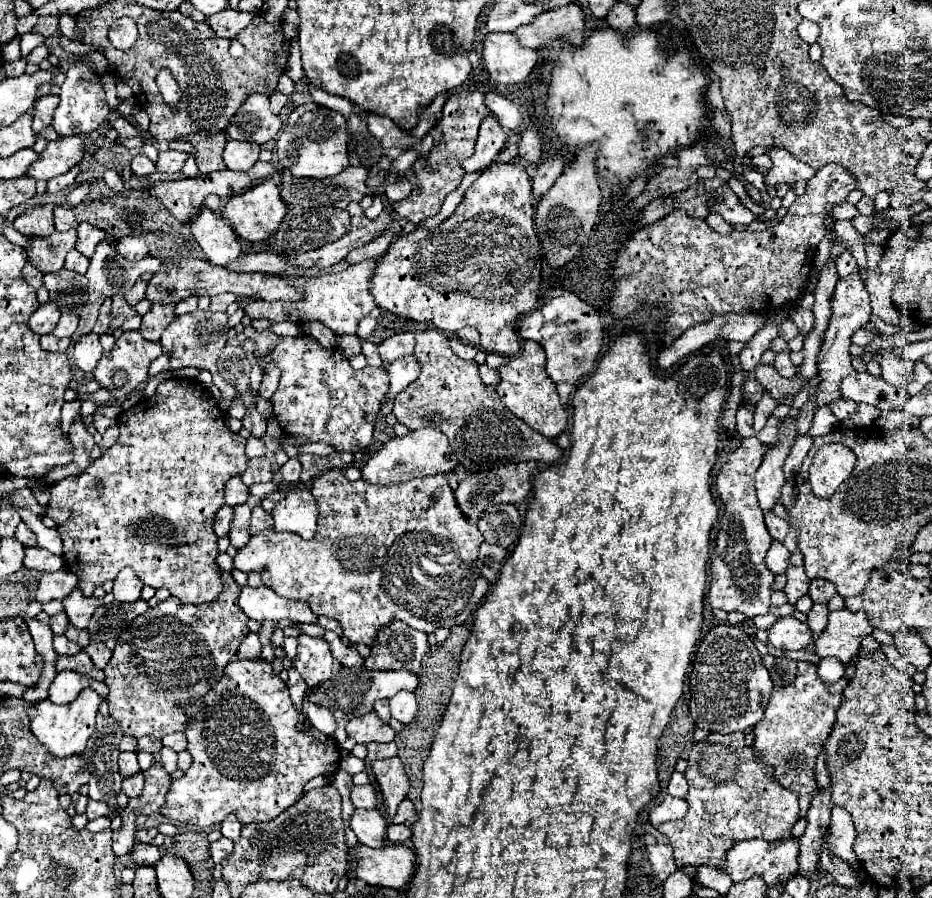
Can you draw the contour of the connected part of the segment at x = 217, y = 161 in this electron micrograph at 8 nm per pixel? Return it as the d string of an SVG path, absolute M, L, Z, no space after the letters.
M218 132L208 138L202 138L200 134L190 134L186 140L196 148L196 164L202 174L226 168L222 162L222 150L226 146L224 134Z

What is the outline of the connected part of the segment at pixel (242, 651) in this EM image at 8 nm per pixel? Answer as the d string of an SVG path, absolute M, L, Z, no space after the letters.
M254 632L246 634L246 636L242 638L242 642L240 642L238 656L256 656L256 654L260 654L260 652L262 652L262 650L260 650L258 634L254 634Z

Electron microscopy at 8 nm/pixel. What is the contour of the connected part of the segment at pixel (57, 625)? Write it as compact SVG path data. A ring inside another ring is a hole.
M60 612L60 614L56 614L56 616L50 618L50 628L52 628L54 634L64 634L66 628L68 628L68 624L70 622L68 622L68 618L66 618L64 612Z

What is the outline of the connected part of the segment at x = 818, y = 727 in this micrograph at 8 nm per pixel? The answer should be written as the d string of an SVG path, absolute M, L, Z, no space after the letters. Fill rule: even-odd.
M798 662L798 672L792 684L774 688L764 718L754 728L754 752L760 764L772 766L774 780L798 794L800 798L800 818L806 818L812 796L816 794L814 764L816 756L822 752L826 738L832 732L836 710L842 700L842 690L848 684L846 678L840 678L832 684L826 684L818 678L818 664Z

